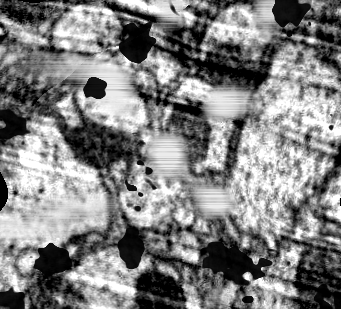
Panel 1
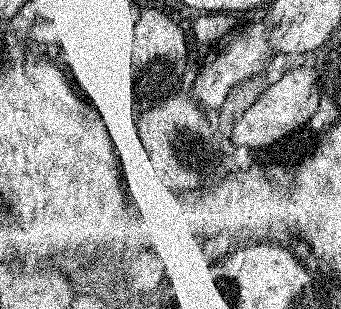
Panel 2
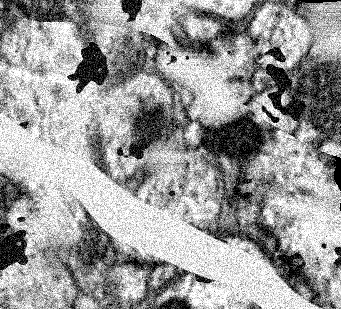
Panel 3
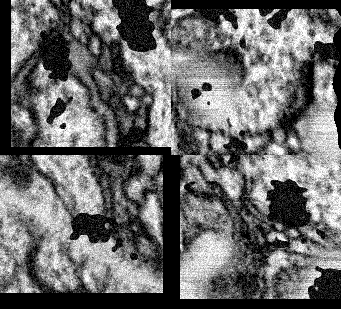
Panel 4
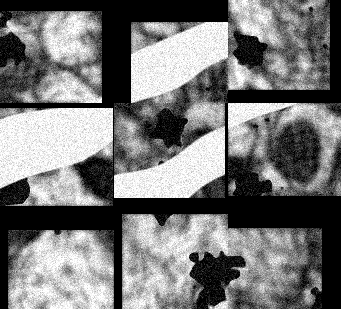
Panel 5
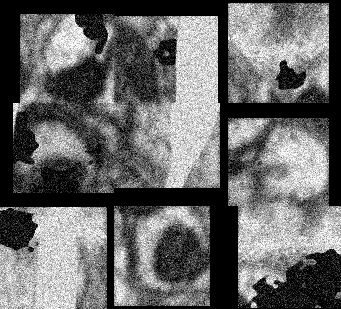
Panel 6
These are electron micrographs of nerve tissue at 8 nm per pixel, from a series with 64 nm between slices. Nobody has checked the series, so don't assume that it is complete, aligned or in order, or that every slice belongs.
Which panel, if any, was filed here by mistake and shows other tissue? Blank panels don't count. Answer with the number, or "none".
4

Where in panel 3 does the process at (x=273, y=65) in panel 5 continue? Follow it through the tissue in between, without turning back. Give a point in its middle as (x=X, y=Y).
(x=128, y=282)

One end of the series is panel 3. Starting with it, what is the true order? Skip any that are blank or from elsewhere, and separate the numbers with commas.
3, 2, 1, 6, 5

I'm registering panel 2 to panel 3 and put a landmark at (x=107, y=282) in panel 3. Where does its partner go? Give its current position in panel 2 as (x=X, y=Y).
(x=114, y=277)

